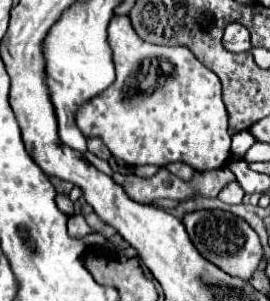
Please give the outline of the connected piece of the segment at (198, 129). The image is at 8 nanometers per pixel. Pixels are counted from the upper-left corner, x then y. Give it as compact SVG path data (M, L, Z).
M113 16L109 26L109 46L113 50L113 64L117 80L103 90L99 96L87 100L77 110L77 126L81 132L91 138L99 136L115 158L121 158L133 166L155 164L163 166L169 162L185 162L193 170L215 170L227 164L231 154L231 136L227 132L227 110L221 100L221 82L219 78L203 66L189 48L183 46L155 46L137 36L129 16Z

